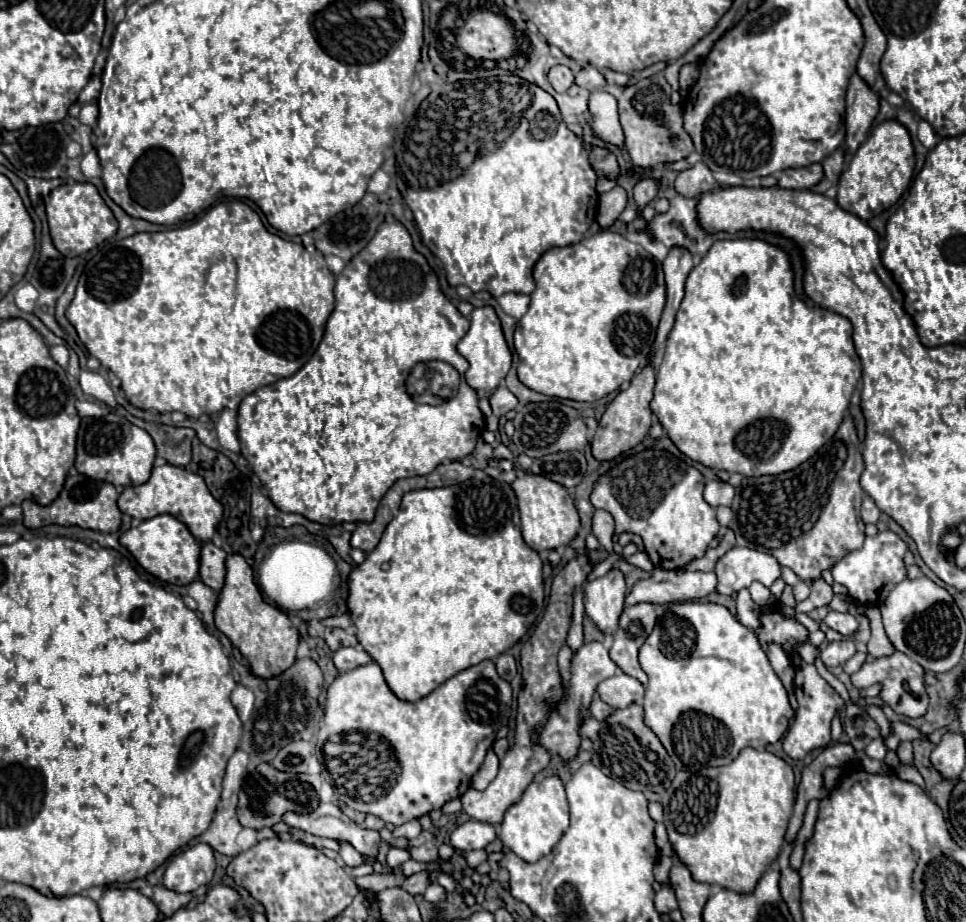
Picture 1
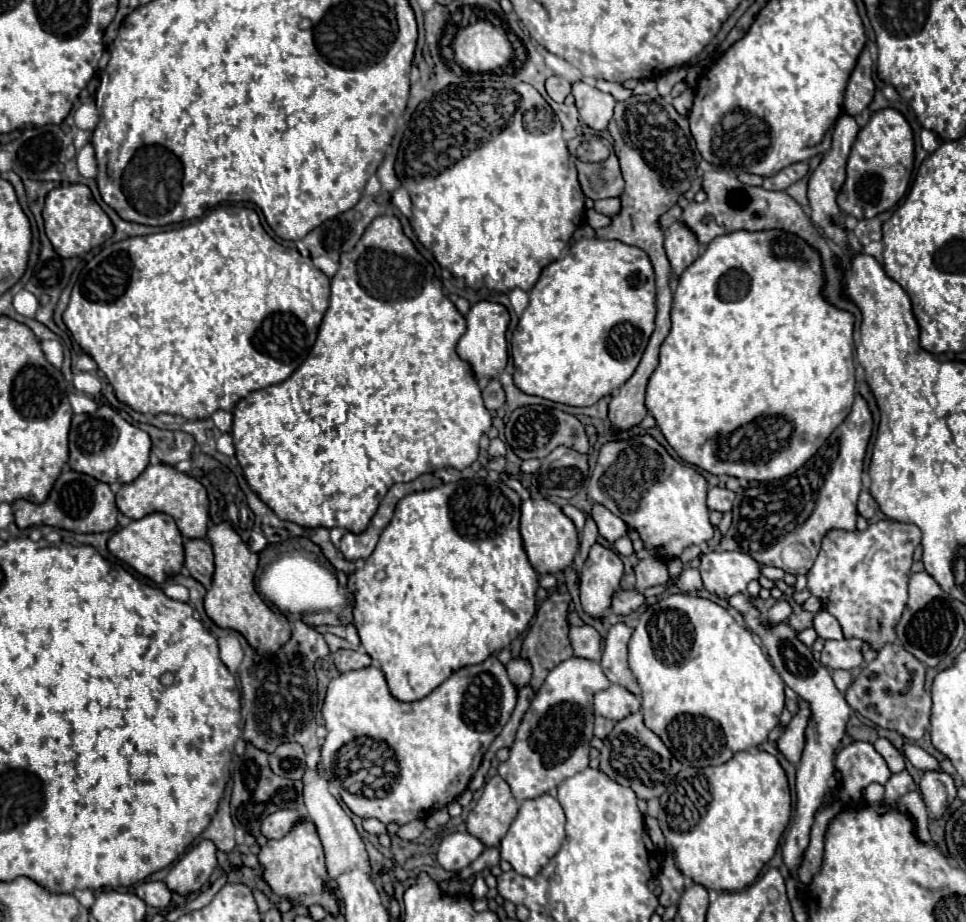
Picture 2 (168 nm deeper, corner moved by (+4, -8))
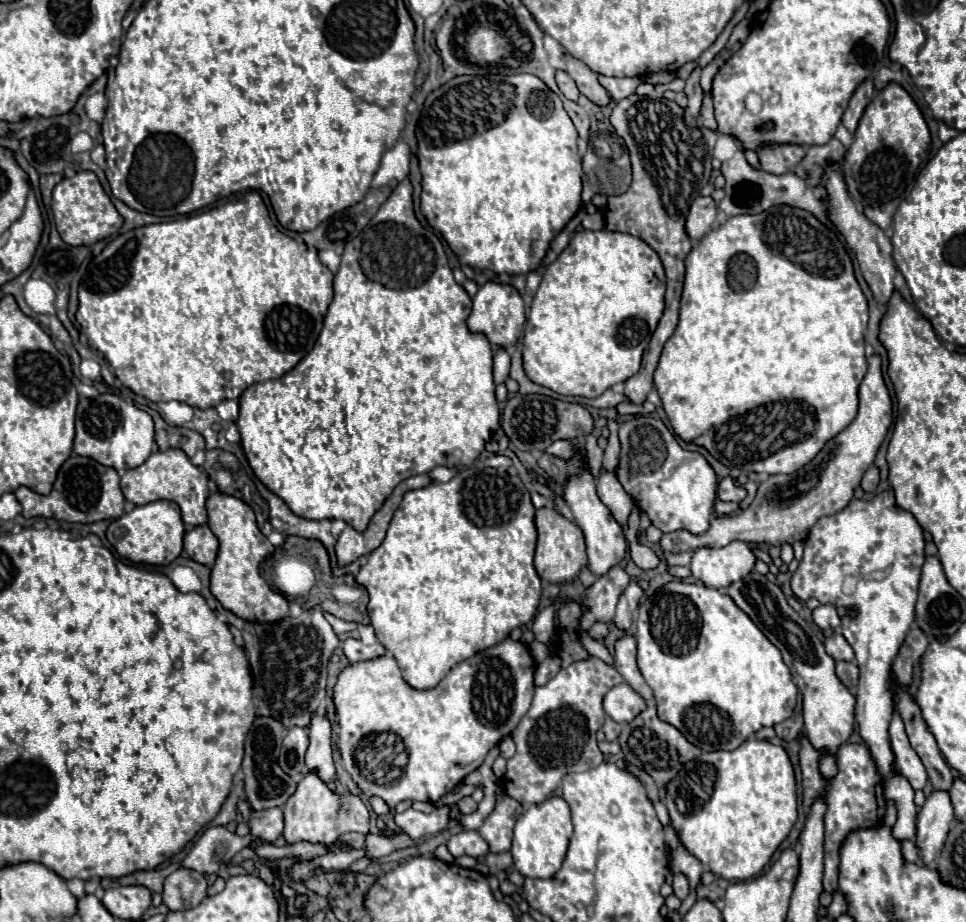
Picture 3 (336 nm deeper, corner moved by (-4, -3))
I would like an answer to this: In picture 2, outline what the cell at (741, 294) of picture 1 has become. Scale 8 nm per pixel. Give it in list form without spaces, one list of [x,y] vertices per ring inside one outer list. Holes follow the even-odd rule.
[[[735,231],[729,235],[715,237],[705,253],[683,271],[677,281],[671,307],[671,331],[661,345],[659,365],[647,383],[647,411],[655,417],[657,427],[677,451],[677,455],[711,475],[729,475],[747,481],[775,481],[785,475],[795,473],[803,467],[817,449],[827,441],[827,437],[843,423],[851,411],[855,399],[855,361],[853,361],[853,315],[847,311],[837,311],[821,297],[823,271],[821,259],[815,249],[811,249],[803,239],[783,233],[783,231]]]

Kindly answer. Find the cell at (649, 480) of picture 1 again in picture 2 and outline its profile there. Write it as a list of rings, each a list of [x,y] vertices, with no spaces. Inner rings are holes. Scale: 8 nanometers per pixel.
[[[649,435],[605,443],[587,487],[587,499],[591,503],[603,505],[623,519],[629,529],[639,533],[645,547],[655,549],[665,561],[679,559],[683,549],[713,539],[715,529],[709,521],[705,497],[705,477],[677,463]]]

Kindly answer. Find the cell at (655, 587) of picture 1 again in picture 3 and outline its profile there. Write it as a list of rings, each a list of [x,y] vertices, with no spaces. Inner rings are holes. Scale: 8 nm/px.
[[[621,566],[609,568],[607,574],[599,576],[595,584],[585,588],[585,604],[589,610],[581,612],[579,630],[587,632],[595,622],[609,624],[615,616],[615,606],[621,596],[621,592],[629,584],[629,574]]]

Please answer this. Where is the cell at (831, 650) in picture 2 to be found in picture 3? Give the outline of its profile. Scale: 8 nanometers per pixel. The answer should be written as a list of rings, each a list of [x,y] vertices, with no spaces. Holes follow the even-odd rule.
[[[837,630],[833,632],[827,640],[825,640],[825,648],[827,648],[827,654],[833,658],[833,660],[853,660],[855,654],[853,654],[853,648],[849,646],[849,642],[845,640],[845,636]]]

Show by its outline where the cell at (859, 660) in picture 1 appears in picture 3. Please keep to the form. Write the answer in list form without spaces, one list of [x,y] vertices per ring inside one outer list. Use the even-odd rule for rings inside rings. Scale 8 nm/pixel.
[[[837,662],[835,664],[835,674],[837,678],[847,686],[847,688],[855,688],[857,680],[859,680],[859,668],[855,662]]]

